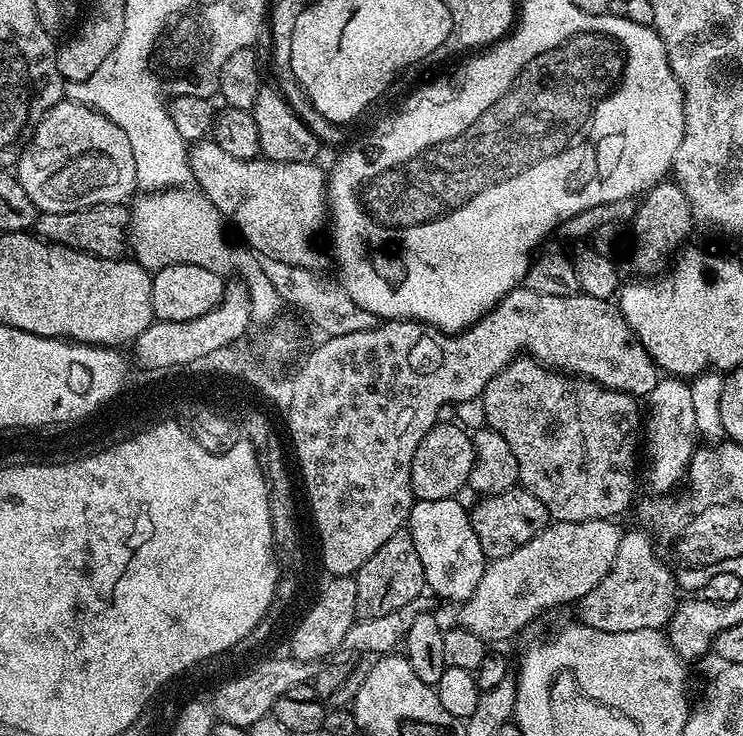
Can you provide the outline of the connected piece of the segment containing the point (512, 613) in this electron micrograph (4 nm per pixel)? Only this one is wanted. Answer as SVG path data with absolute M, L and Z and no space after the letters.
M612 520L552 522L542 530L542 534L530 538L526 546L518 546L514 554L491 561L482 574L482 582L478 582L478 590L474 590L474 594L470 594L470 598L459 605L459 627L474 630L474 634L478 634L478 638L485 642L508 640L515 632L522 631L539 612L556 608L559 604L575 605L586 594L590 594L590 590L594 590L594 586L598 586L598 582L602 582L602 578L606 578L614 566L616 556L620 553L622 535L621 529L616 529L614 525Z

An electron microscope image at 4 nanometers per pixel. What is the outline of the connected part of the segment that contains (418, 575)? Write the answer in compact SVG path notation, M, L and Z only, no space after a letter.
M407 530L396 532L394 538L386 541L371 558L366 558L355 572L354 579L358 590L356 615L362 620L394 614L394 610L402 610L402 606L414 602L426 592L422 562L418 558L414 538L410 538Z

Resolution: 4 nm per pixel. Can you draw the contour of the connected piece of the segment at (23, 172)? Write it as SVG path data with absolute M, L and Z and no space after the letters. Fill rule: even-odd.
M59 100L45 112L48 113L37 122L36 129L35 124L31 129L32 141L28 149L19 153L14 164L15 178L22 190L26 190L30 202L34 202L40 212L69 212L99 204L124 204L127 196L131 197L138 188L134 150L130 150L126 134L118 130L110 118L76 100Z

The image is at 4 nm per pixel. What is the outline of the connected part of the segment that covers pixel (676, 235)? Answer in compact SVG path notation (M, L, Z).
M661 182L648 189L637 203L636 216L630 225L630 256L632 252L633 266L648 278L663 273L670 258L681 251L685 243L683 240L691 234L692 228L694 221L690 202L686 202L686 194L682 194L675 182Z

